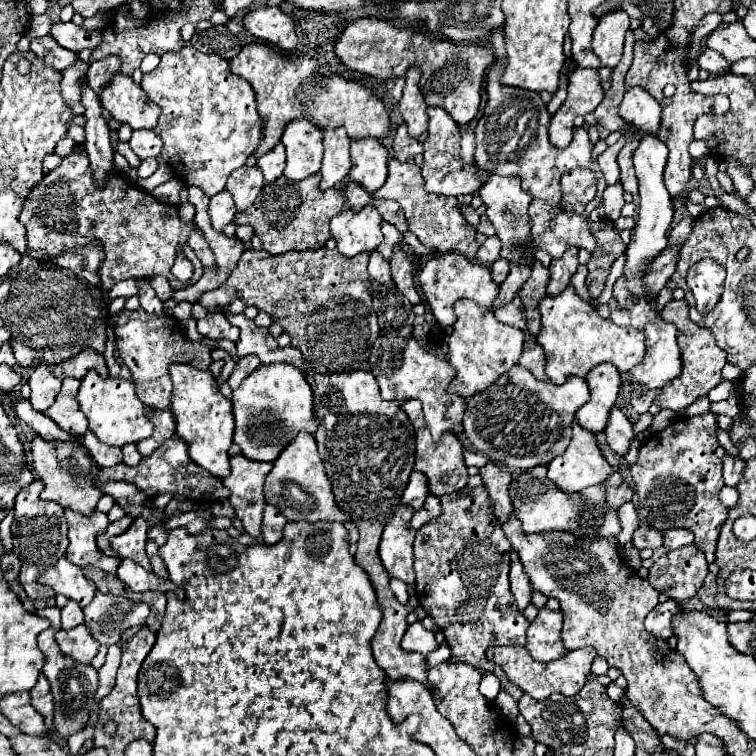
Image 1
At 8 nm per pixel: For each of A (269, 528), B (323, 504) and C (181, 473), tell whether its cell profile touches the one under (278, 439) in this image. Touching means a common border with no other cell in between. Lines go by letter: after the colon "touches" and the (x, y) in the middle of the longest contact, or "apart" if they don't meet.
A: apart
B: touches (291, 442)
C: apart

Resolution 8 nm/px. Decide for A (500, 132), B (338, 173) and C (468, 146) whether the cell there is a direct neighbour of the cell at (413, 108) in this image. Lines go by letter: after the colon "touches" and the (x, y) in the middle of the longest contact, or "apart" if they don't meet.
A: apart
B: apart
C: apart

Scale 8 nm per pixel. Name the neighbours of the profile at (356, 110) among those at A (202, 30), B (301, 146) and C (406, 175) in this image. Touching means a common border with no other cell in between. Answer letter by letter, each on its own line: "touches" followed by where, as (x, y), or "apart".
A: touches (237, 52)
B: touches (299, 118)
C: apart

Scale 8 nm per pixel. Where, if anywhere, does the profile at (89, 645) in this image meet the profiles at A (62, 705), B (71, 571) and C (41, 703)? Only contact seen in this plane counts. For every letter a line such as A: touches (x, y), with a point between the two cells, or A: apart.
A: touches (64, 653)
B: apart
C: apart

